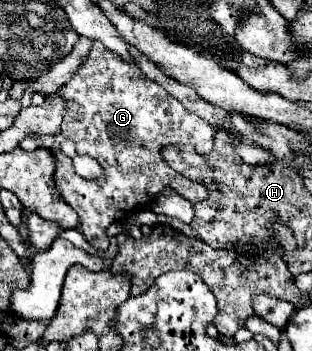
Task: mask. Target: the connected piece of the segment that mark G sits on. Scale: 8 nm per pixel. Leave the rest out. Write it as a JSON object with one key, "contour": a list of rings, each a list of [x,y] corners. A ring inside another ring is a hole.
{"contour":[[[95,41],[85,63],[57,93],[65,101],[65,115],[61,133],[55,135],[51,147],[51,153],[57,159],[53,179],[63,201],[77,211],[81,219],[79,229],[91,247],[105,251],[109,245],[107,227],[121,217],[131,215],[131,209],[149,205],[163,189],[173,189],[191,203],[209,197],[203,183],[173,171],[159,151],[165,143],[189,143],[195,151],[207,153],[213,149],[215,133],[203,119],[185,111],[185,107],[181,107],[181,103],[177,103],[177,99],[173,99],[159,83],[147,79],[137,65],[117,59],[117,55],[105,51],[103,45]],[[65,139],[75,143],[77,155],[97,159],[103,167],[99,179],[83,179],[75,173],[71,157],[59,151],[59,143]]]}

